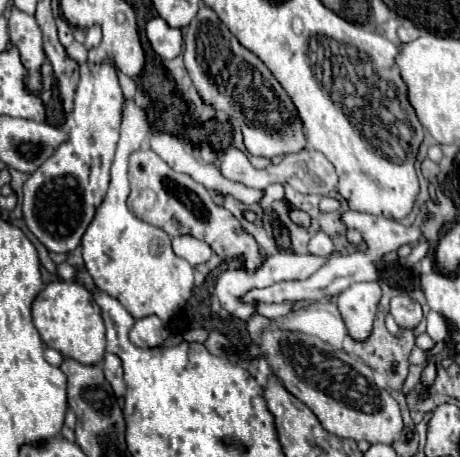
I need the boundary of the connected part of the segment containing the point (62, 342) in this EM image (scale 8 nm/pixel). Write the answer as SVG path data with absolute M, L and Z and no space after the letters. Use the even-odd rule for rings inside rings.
M54 280L32 302L32 318L46 346L82 364L98 364L106 352L104 322L94 296L78 282Z

